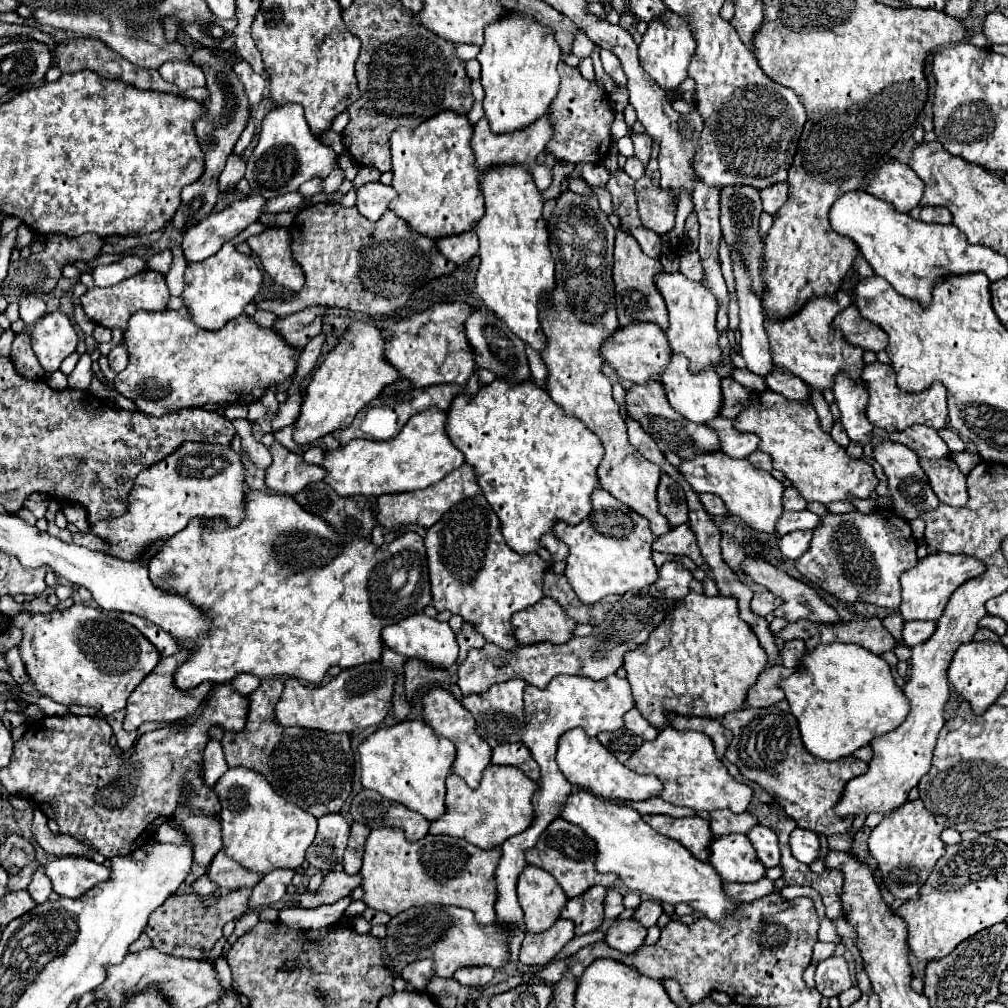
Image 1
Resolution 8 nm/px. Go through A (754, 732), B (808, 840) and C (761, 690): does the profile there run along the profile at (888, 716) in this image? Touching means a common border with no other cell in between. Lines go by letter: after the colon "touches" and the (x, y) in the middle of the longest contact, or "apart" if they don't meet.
A: touches (807, 749)
B: apart
C: touches (781, 681)

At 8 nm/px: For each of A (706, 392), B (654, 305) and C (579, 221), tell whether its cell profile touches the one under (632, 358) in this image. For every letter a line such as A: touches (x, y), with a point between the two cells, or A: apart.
A: touches (666, 367)
B: touches (644, 321)
C: touches (604, 342)

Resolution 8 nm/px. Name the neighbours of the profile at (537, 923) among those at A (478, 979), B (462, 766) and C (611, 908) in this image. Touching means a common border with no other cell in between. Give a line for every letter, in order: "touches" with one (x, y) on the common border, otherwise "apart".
A: apart
B: apart
C: apart

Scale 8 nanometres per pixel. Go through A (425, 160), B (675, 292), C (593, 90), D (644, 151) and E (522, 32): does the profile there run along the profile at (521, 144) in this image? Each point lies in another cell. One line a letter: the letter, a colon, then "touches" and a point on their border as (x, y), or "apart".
A: touches (473, 153)
B: apart
C: touches (551, 131)
D: apart
E: touches (511, 132)

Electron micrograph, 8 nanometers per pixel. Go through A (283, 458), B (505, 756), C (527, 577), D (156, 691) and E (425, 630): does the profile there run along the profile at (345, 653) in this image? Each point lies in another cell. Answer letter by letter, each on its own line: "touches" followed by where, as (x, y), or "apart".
A: touches (282, 494)
B: apart
C: touches (427, 570)
D: touches (191, 687)
E: touches (395, 623)

